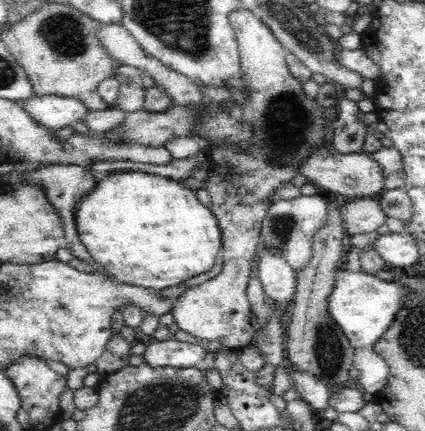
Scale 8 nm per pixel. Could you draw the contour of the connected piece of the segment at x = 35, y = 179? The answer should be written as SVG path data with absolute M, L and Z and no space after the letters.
M50 163L36 170L30 170L29 172L24 171L23 178L30 184L41 186L43 192L45 192L45 198L49 200L49 204L56 208L57 214L59 214L61 218L63 229L65 230L66 246L71 250L74 257L94 265L94 267L96 267L95 272L108 275L103 267L93 262L91 256L87 254L87 250L85 250L83 243L79 239L78 229L76 229L76 208L78 208L80 200L83 200L84 196L88 195L88 192L96 188L96 184L98 184L98 180L100 179L100 177L96 176L96 172L92 171L92 169L88 169L85 165Z

